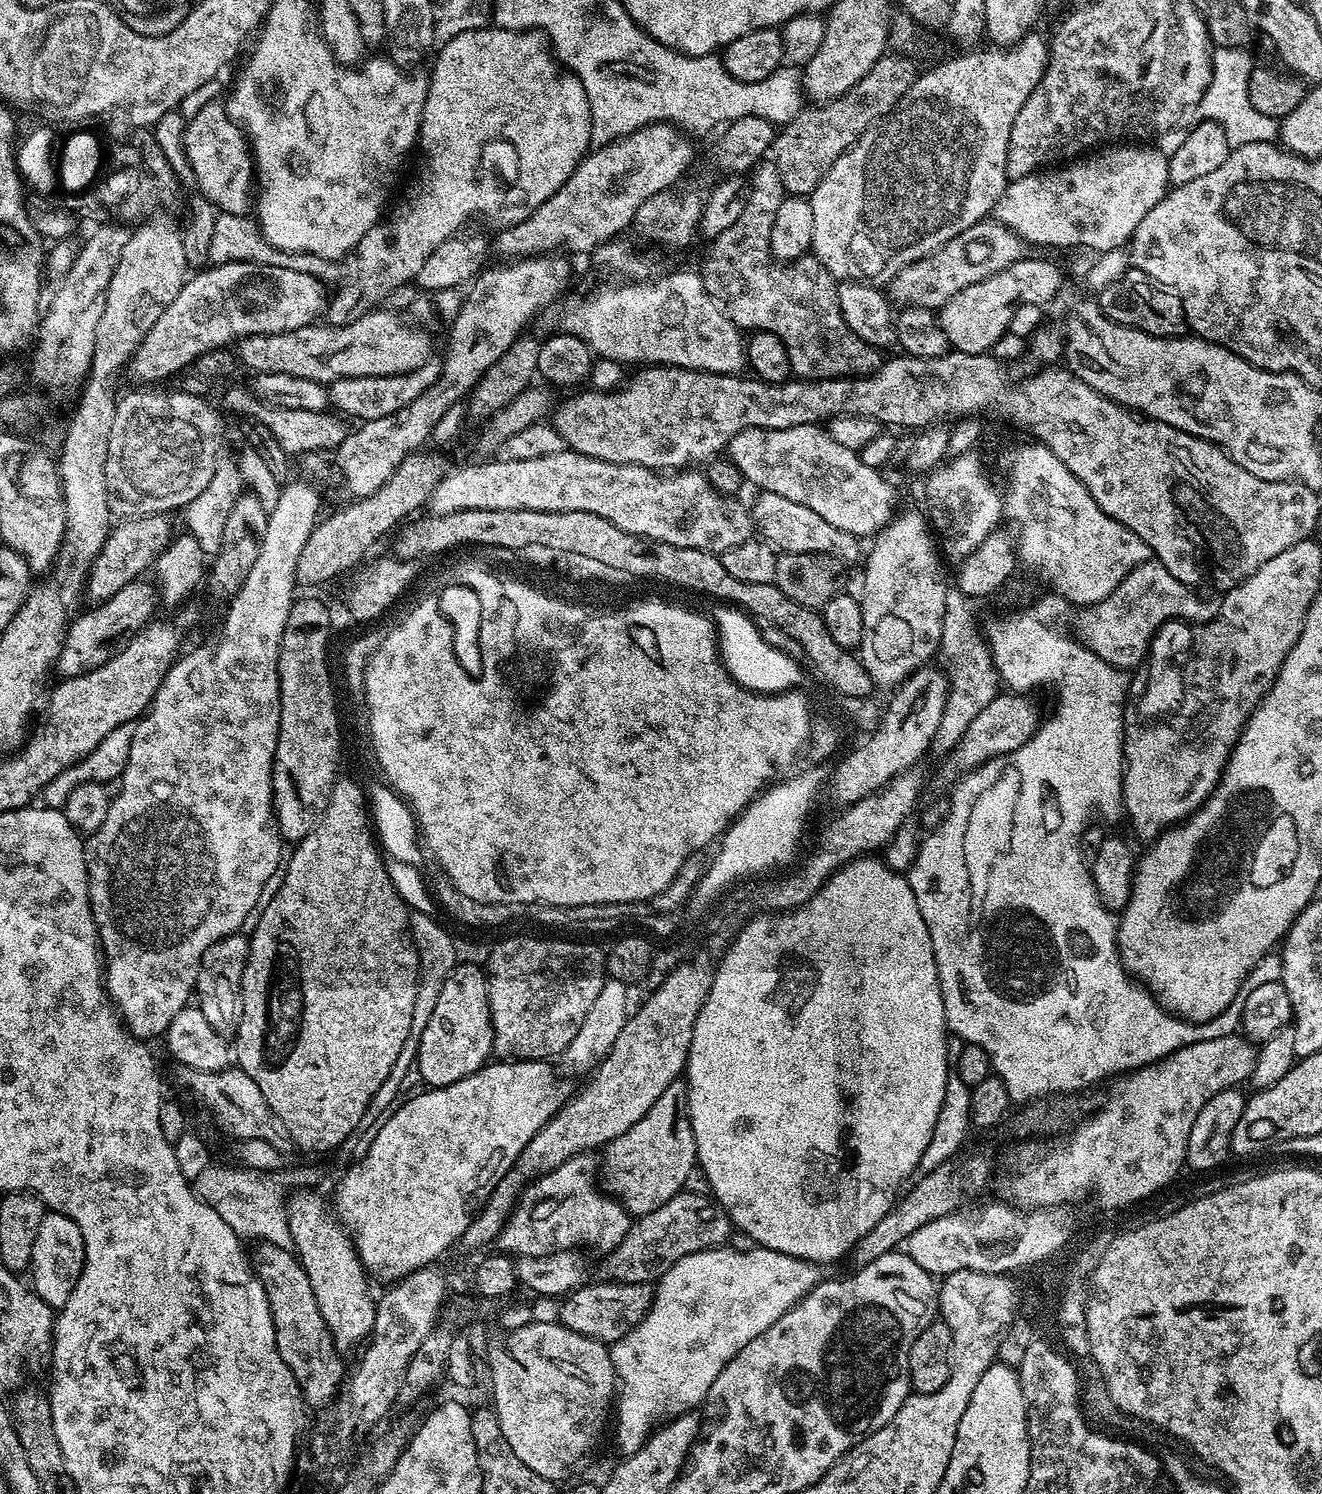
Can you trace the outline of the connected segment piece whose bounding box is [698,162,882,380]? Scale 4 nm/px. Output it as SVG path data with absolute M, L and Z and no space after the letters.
M766 163L756 164L750 172L752 184L750 180L738 222L734 222L730 230L722 230L722 234L711 241L709 248L712 249L704 265L698 268L702 282L712 299L724 309L737 328L752 332L773 332L786 346L790 366L799 379L833 380L839 376L868 376L880 367L881 353L862 342L862 338L858 338L858 334L846 326L846 318L842 318L842 310L838 306L837 281L833 280L826 266L822 266L822 262L818 262L818 258L811 254L788 263L776 263L772 259L770 226L774 226L774 213L778 211L778 206L782 206L786 193L775 163Z

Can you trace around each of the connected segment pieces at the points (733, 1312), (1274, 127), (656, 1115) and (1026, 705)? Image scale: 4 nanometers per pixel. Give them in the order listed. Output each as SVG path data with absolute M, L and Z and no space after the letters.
M759 1246L749 1247L749 1252L739 1252L732 1247L707 1248L678 1261L666 1275L655 1281L652 1305L642 1322L610 1345L613 1370L618 1381L614 1422L616 1418L616 1444L621 1453L637 1452L661 1422L699 1409L699 1404L709 1399L712 1383L720 1371L738 1352L767 1328L774 1326L782 1314L799 1304L826 1276L821 1265L811 1264L808 1260L795 1260L792 1256Z
M1216 54L1212 58L1212 77L1210 86L1206 94L1201 98L1198 105L1200 120L1213 120L1226 130L1226 138L1232 148L1237 148L1250 142L1272 143L1268 136L1273 140L1278 136L1278 124L1275 120L1268 120L1254 106L1250 104L1250 74L1253 65L1248 64L1244 54Z
M683 1079L674 1081L666 1090L662 1090L662 1098L650 1106L648 1113L626 1134L614 1138L603 1149L604 1161L601 1159L598 1164L598 1180L603 1191L611 1194L633 1217L639 1218L658 1210L670 1198L674 1198L679 1192L685 1191L685 1184L693 1175L697 1167L696 1143L694 1142L694 1130L690 1126L688 1117L688 1086Z
M999 694L993 698L993 701L980 711L978 718L970 723L966 734L962 736L962 740L956 748L943 757L941 761L943 763L937 770L936 777L932 780L933 797L943 797L945 793L955 788L967 772L973 772L976 768L982 767L987 760L1010 754L1014 750L1026 746L1026 742L1030 742L1030 738L1042 723L1040 708L1032 701L1033 697L1031 695L1007 695Z

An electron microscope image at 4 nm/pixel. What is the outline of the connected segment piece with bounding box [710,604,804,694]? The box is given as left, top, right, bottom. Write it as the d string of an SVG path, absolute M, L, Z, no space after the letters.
M718 604L715 605L714 607L716 607L713 612L710 612L710 616L711 619L713 621L713 625L716 627L717 629L717 641L718 641L718 647L720 650L720 654L721 654L721 661L724 665L724 667L727 669L729 676L738 681L740 685L742 685L744 688L748 689L749 691L752 692L759 692L761 694L782 694L786 691L789 691L790 689L794 690L797 689L798 687L801 687L800 684L804 678L804 674L799 666L799 664L790 656L784 654L782 651L774 648L772 645L768 644L761 636L759 630L761 631L761 629L759 628L759 625L752 620L752 618L750 616L748 616L748 614L744 611L742 611L741 609L738 609L734 606L725 606L722 604Z

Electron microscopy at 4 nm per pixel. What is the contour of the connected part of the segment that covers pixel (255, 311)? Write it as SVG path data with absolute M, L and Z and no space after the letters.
M243 260L242 262L230 262L229 264L212 264L204 268L203 271L197 271L195 274L189 275L187 279L185 279L182 290L178 290L178 298L174 298L174 302L170 302L170 306L166 306L166 310L162 310L162 315L158 317L158 322L154 322L150 334L146 334L146 338L138 346L138 350L135 354L132 355L130 372L133 372L138 379L145 380L145 382L148 383L145 385L155 385L152 384L155 380L164 380L167 376L172 376L175 372L182 371L183 368L187 369L198 357L215 348L235 345L248 336L257 336L258 334L282 334L283 332L293 332L299 328L304 328L308 324L315 324L325 315L329 299L329 293L324 293L323 282L315 280L308 272L295 272L292 268L275 268L271 262L248 264Z

